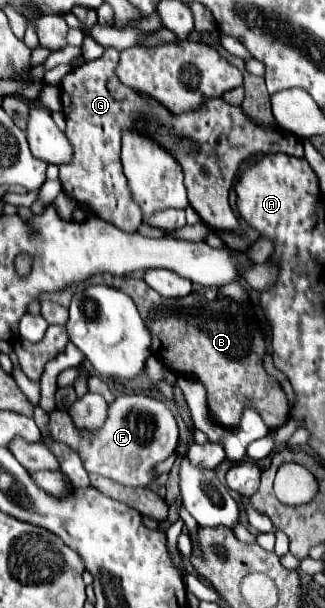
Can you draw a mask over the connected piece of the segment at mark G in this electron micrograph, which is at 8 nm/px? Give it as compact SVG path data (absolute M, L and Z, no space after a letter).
M106 48L102 58L94 60L94 62L84 62L82 66L74 68L72 72L68 72L64 76L64 80L60 84L62 112L66 118L66 136L72 144L72 150L74 150L72 160L68 164L60 166L60 182L62 182L64 192L68 192L68 196L72 196L76 202L94 208L98 218L116 224L124 232L136 232L138 226L142 224L142 212L140 212L140 206L134 204L134 200L132 200L127 178L124 175L123 166L120 164L120 138L122 138L124 128L132 126L134 130L144 132L144 134L152 136L154 140L158 140L158 144L162 144L182 164L184 186L188 190L188 202L198 212L198 216L202 218L202 222L208 228L212 228L216 232L242 234L238 218L234 216L234 212L228 204L228 190L232 188L232 182L238 174L240 164L256 154L270 154L270 152L286 152L286 154L302 158L304 156L302 140L292 136L290 132L280 130L280 128L258 126L252 118L246 116L246 112L242 112L240 106L230 106L222 98L212 98L202 108L176 116L176 114L168 112L154 98L144 98L144 96L140 96L140 92L126 88L124 84L118 82L116 74L114 74L116 64L118 64L118 56L120 56L118 50Z

